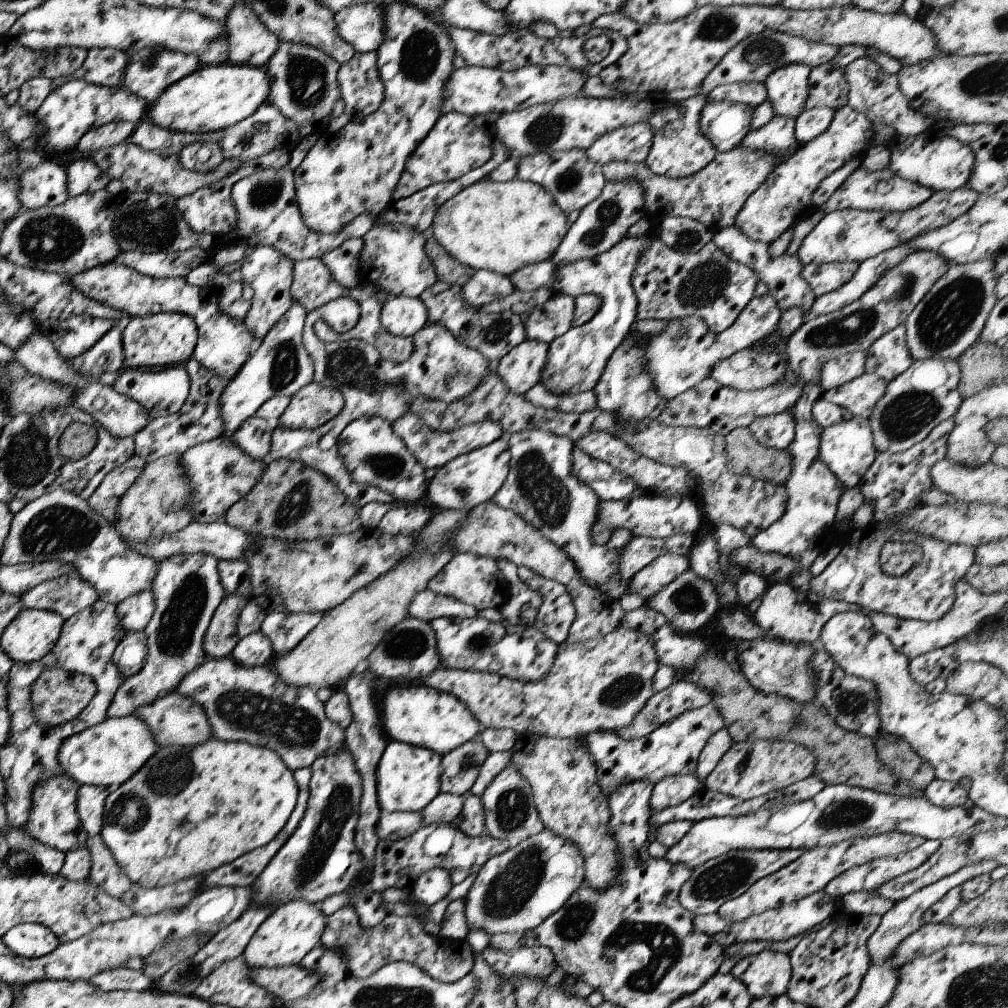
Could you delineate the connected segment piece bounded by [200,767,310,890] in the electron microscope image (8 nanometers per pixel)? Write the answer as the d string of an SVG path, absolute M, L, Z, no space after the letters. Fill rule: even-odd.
M300 768L292 772L293 778L296 782L296 787L298 790L296 796L296 803L287 818L287 822L281 827L281 830L275 835L274 839L271 839L267 844L262 847L254 848L247 852L247 854L242 854L239 858L233 860L233 862L218 866L211 872L205 874L202 878L202 883L200 886L203 889L210 889L213 887L249 887L255 880L255 877L267 866L267 863L275 856L275 853L283 846L283 843L290 837L290 834L296 829L297 823L301 820L303 816L306 800L308 797L308 780L310 779L310 770L307 768Z

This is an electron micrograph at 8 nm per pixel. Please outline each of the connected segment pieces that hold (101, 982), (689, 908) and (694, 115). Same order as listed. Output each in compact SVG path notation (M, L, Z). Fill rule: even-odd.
M119 967L118 969L109 969L93 975L89 984L105 992L111 991L137 991L151 990L153 981L143 973Z
M741 849L727 851L725 854L709 859L707 862L691 869L685 882L681 885L678 894L679 904L687 912L694 915L715 913L726 900L737 898L756 880L779 870L787 863L793 862L802 852L802 849Z
M697 93L682 100L669 100L667 107L653 113L647 120L654 130L652 143L645 157L645 166L654 174L678 179L688 177L707 166L716 155L710 141L703 136L698 123L700 110L706 104L708 93Z

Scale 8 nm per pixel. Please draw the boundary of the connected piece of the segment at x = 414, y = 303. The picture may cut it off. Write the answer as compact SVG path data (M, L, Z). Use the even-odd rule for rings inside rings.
M388 296L379 309L380 325L396 337L413 338L429 322L425 305L417 297Z

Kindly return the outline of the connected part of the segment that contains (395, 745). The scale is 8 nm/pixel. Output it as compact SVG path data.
M390 740L379 757L376 776L376 797L383 813L419 812L440 792L441 756L432 750Z

